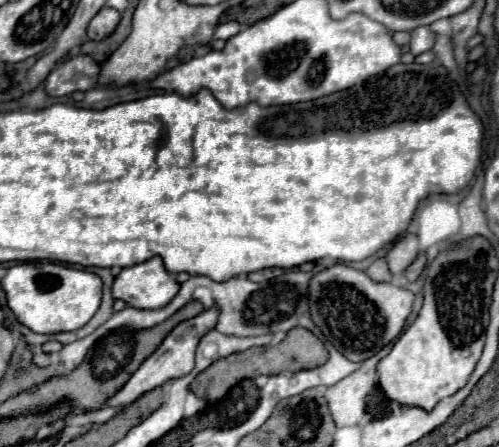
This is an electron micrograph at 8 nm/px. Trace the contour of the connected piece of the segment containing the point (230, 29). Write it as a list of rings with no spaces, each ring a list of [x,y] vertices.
[[[232,20],[232,22],[224,22],[224,24],[220,24],[220,26],[216,28],[216,34],[214,34],[214,38],[222,38],[222,40],[228,40],[230,36],[238,34],[240,30],[242,30],[242,26],[240,26],[236,20]]]

